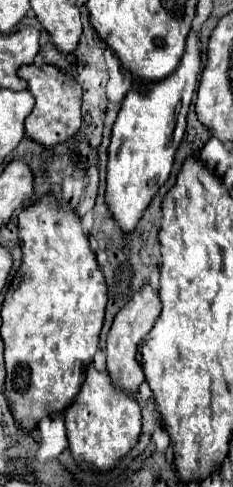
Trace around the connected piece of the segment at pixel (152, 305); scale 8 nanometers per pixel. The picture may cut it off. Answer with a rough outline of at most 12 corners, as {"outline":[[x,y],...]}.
{"outline":[[150,283],[114,317],[106,339],[114,387],[136,395],[136,351],[160,315]]}

